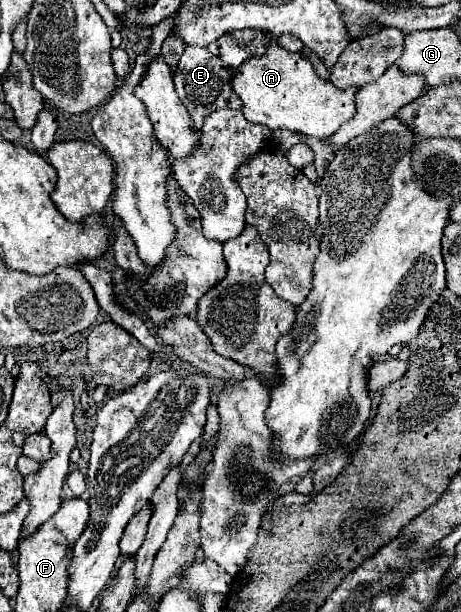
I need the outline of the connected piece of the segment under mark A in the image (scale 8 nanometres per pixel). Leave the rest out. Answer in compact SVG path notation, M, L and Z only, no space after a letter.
M275 42L269 44L267 56L249 58L233 76L231 86L235 94L239 94L239 98L243 100L243 114L249 122L267 126L269 130L287 128L303 132L319 140L333 136L343 122L353 118L353 100L355 92L359 90L355 86L347 90L335 88L333 82L319 78L311 62L307 62L299 52L287 52Z

